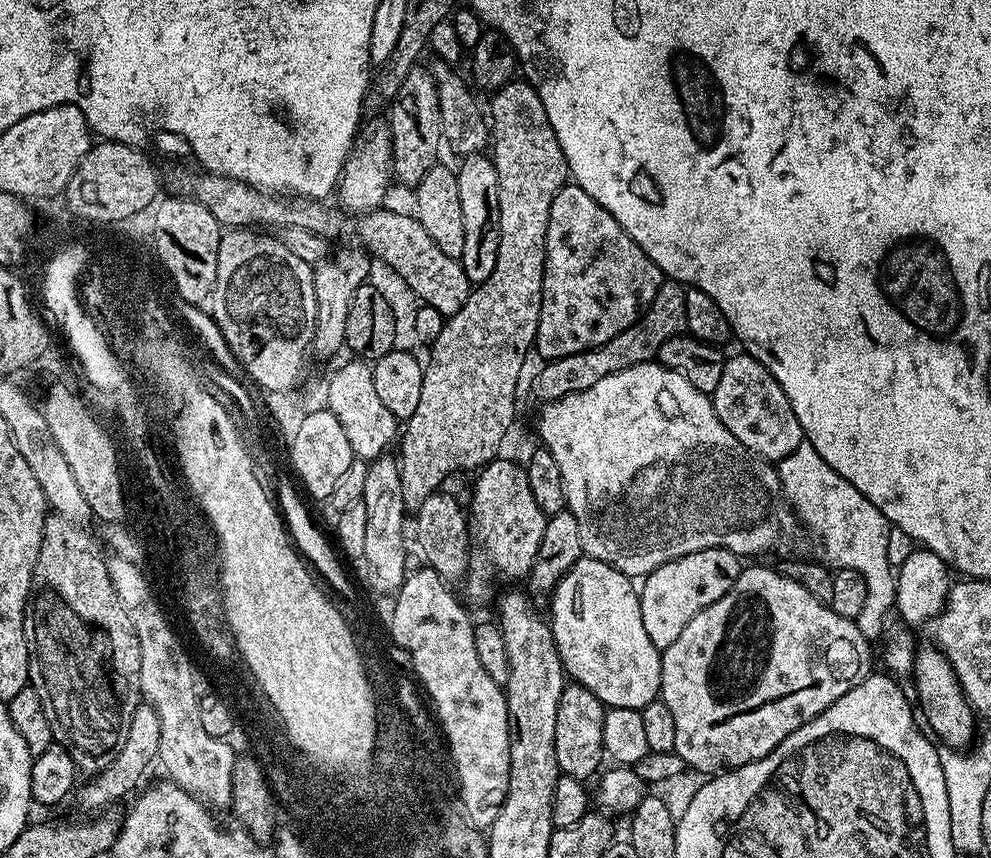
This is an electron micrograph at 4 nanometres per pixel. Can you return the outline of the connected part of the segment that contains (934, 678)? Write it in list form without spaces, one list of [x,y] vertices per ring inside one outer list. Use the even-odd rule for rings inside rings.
[[[939,647],[924,648],[915,653],[914,677],[916,676],[916,696],[924,707],[924,716],[930,727],[936,731],[935,739],[941,745],[952,749],[964,750],[974,740],[974,713],[968,699],[960,690],[960,683],[950,666],[950,662]]]

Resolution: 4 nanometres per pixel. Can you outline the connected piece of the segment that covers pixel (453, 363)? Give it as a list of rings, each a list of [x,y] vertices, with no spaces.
[[[513,78],[491,93],[490,100],[490,155],[498,170],[498,262],[494,262],[490,278],[473,287],[466,298],[466,306],[445,319],[442,332],[430,345],[432,353],[428,360],[426,356],[422,395],[414,414],[403,425],[398,440],[402,502],[412,514],[426,498],[441,491],[440,483],[447,478],[448,472],[460,472],[463,468],[480,470],[501,455],[500,447],[516,416],[516,387],[524,372],[524,359],[536,343],[542,310],[544,247],[550,202],[554,202],[558,190],[570,180],[566,154],[562,154],[558,134],[554,134],[546,106],[542,106],[542,98],[538,98],[534,86],[527,79]]]

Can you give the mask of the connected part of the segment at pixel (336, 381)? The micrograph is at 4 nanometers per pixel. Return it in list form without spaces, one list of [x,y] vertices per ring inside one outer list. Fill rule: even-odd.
[[[353,359],[353,364],[344,364],[337,370],[332,381],[327,381],[327,411],[342,422],[342,430],[346,430],[346,439],[350,442],[350,450],[357,460],[371,462],[379,459],[389,451],[388,447],[398,440],[398,421],[386,405],[378,398],[378,390],[374,390],[372,369],[363,359]]]

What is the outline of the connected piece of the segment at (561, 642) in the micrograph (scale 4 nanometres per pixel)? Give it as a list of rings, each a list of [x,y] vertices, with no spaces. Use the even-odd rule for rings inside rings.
[[[582,558],[557,582],[550,593],[552,637],[565,673],[610,708],[644,708],[660,695],[661,649],[650,642],[642,626],[642,606],[637,585],[629,576],[601,560]]]

